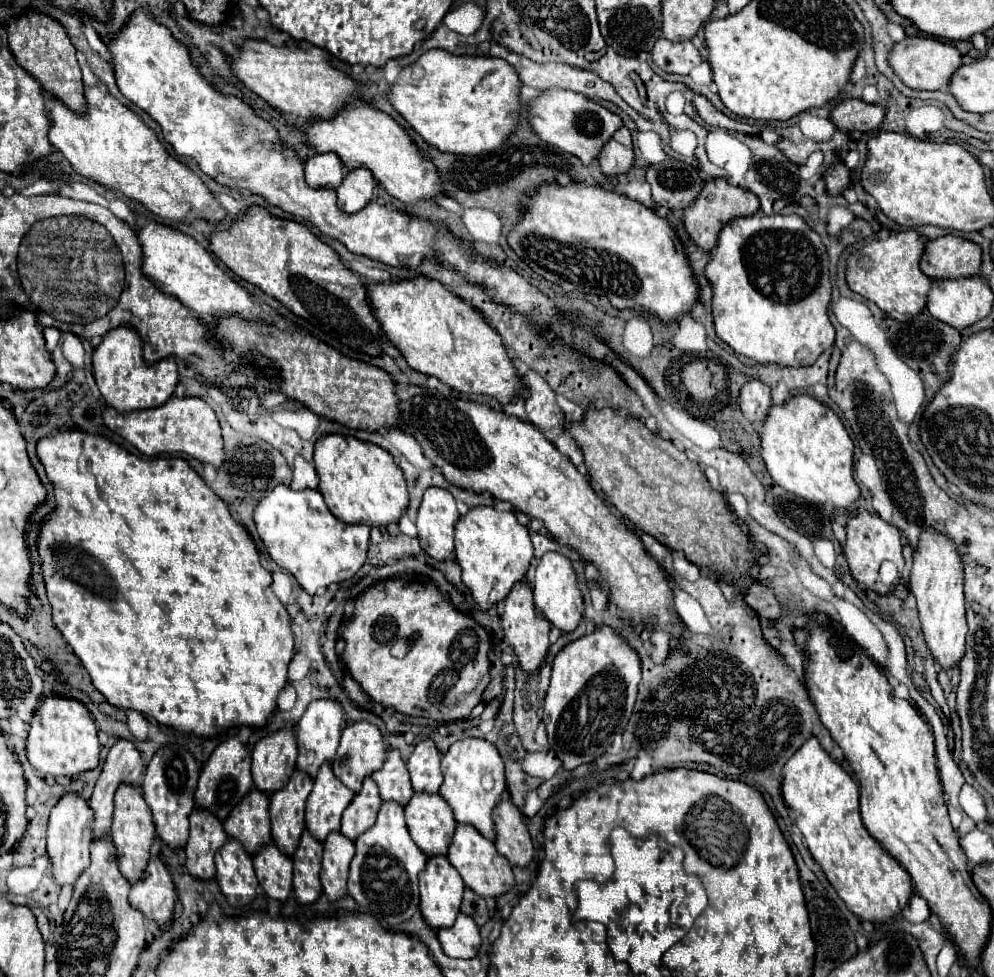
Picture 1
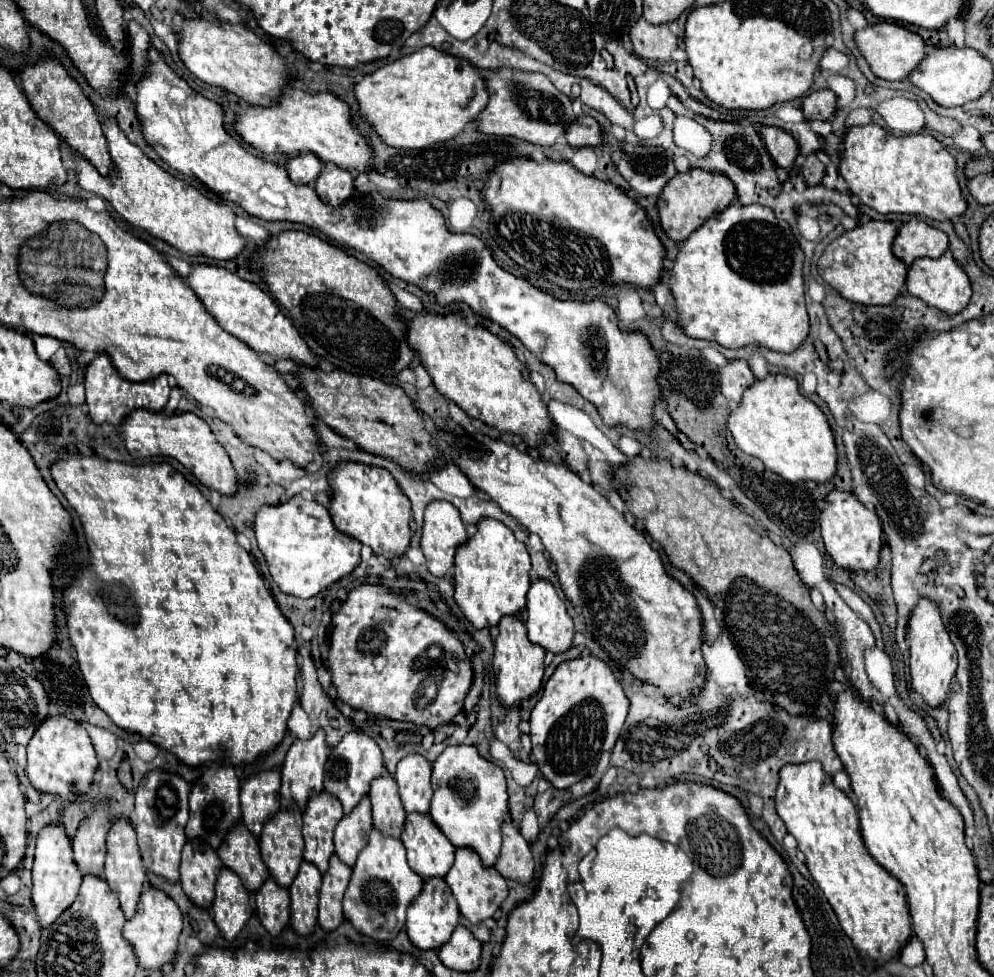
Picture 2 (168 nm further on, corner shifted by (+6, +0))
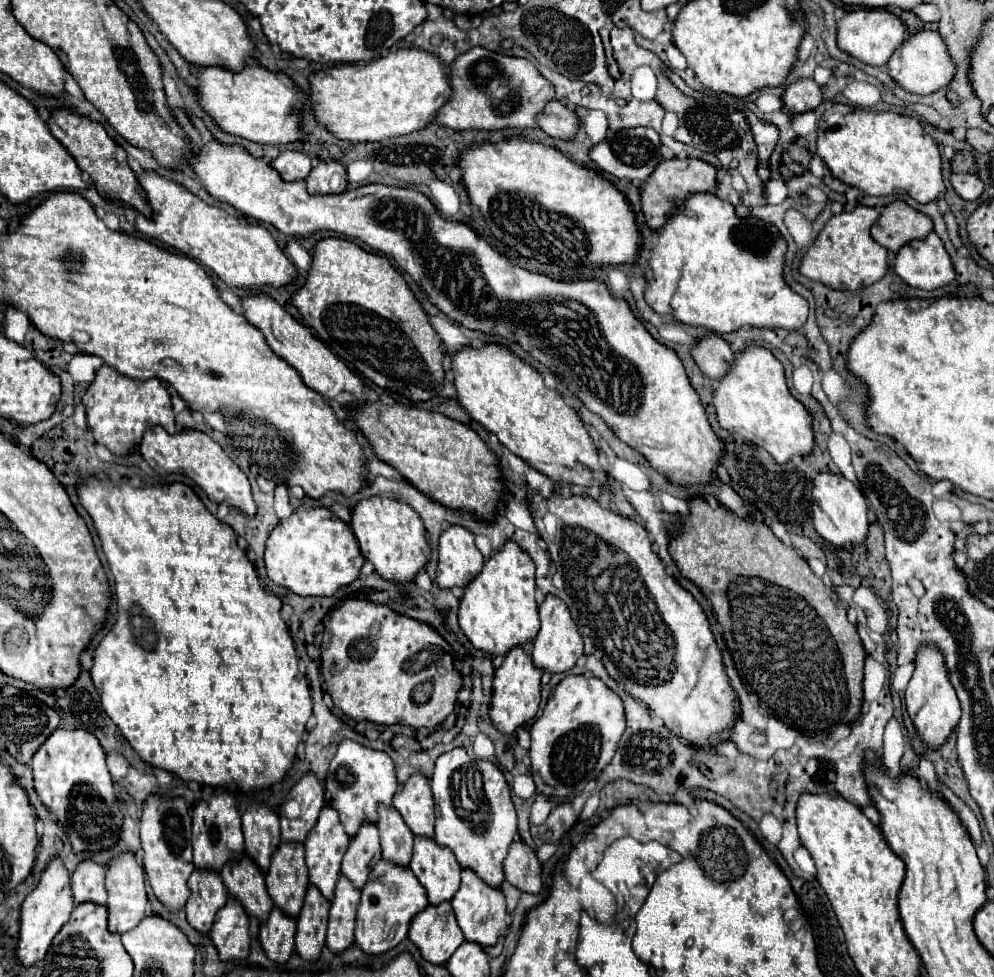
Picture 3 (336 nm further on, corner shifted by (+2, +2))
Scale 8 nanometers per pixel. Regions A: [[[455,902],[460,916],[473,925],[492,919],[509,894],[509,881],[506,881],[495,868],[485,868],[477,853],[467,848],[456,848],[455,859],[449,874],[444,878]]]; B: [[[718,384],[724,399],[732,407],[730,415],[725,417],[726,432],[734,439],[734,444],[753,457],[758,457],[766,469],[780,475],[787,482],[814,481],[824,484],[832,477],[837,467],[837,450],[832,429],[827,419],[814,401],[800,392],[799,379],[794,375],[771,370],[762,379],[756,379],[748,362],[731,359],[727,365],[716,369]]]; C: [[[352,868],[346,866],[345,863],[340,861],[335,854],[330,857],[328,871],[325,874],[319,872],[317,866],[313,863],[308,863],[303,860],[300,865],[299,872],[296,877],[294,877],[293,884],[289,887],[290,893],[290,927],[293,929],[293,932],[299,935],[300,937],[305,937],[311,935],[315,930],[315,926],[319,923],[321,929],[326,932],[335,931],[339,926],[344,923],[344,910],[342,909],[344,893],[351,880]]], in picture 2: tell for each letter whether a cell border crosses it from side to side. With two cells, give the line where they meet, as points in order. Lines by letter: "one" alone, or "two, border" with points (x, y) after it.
A: one
B: two, border (755, 379), (744, 389), (740, 399), (733, 407)
C: two, border (322, 874), (317, 904), (318, 922)

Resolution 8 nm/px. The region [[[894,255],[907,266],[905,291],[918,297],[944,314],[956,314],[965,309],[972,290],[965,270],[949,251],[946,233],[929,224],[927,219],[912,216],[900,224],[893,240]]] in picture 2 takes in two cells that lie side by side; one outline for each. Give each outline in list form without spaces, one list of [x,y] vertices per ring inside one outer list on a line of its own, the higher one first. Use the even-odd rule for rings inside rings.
[[[912,216],[899,225],[892,250],[905,266],[909,266],[917,258],[939,257],[949,250],[949,240],[946,233],[930,225],[927,219]]]
[[[949,250],[937,258],[921,257],[912,261],[911,265],[907,266],[904,290],[909,295],[918,297],[927,305],[937,308],[944,314],[956,314],[965,309],[972,294],[970,281],[965,274],[965,270],[953,258]]]

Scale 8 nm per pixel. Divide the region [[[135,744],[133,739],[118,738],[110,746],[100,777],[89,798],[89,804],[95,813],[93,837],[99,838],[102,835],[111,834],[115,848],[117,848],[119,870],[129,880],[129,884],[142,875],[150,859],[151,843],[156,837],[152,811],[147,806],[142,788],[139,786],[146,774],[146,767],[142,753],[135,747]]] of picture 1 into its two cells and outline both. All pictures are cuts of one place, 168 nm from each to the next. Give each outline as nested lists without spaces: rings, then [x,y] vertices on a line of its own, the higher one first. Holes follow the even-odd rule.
[[[118,738],[110,746],[104,759],[100,777],[93,788],[89,798],[93,812],[95,813],[95,823],[93,825],[93,837],[99,838],[110,832],[112,816],[114,812],[114,795],[120,783],[131,783],[139,785],[146,774],[146,767],[143,763],[141,751],[135,747],[133,739]]]
[[[120,783],[114,795],[114,812],[110,828],[111,838],[117,848],[117,862],[119,870],[129,880],[129,884],[139,879],[147,866],[151,853],[149,853],[156,837],[156,828],[153,823],[152,811],[147,806],[142,788],[131,783]]]

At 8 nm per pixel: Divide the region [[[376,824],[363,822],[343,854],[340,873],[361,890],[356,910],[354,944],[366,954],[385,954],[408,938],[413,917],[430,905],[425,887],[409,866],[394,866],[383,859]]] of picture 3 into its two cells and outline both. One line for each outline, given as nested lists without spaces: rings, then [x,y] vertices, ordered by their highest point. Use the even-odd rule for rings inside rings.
[[[363,822],[360,830],[349,838],[349,844],[343,854],[340,873],[350,879],[355,887],[362,890],[367,882],[370,869],[381,856],[380,836],[376,824]]]
[[[382,857],[376,860],[360,893],[356,910],[354,944],[366,954],[385,954],[408,938],[413,917],[430,905],[425,887],[409,866],[394,866]]]

